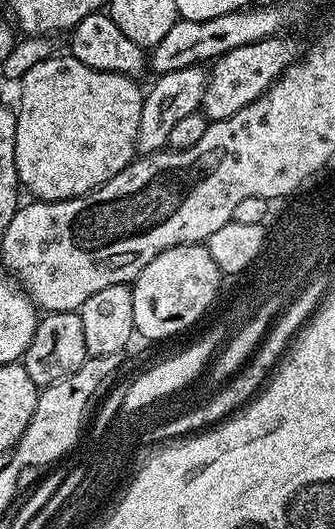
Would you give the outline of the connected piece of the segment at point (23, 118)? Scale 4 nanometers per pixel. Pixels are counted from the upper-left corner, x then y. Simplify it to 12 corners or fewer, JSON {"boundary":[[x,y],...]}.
{"boundary":[[51,55],[19,81],[16,178],[101,188],[137,155],[131,76]]}

